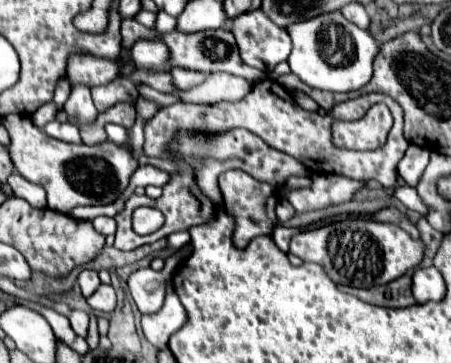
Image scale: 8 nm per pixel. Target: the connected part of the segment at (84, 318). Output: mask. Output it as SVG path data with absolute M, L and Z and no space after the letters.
M74 309L74 311L70 313L70 325L72 325L72 329L74 329L80 337L86 339L86 335L88 335L88 313Z

